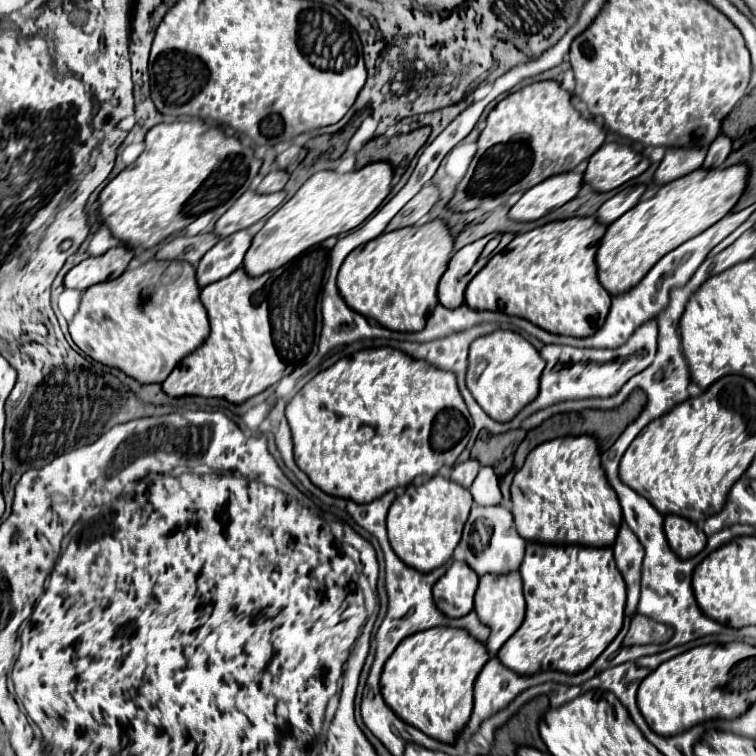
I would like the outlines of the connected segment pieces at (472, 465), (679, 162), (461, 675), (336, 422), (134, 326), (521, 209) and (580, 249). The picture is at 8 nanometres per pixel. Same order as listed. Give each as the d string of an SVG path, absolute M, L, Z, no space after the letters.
M468 459L468 461L458 463L458 465L454 467L450 479L456 481L458 485L462 485L462 487L468 489L468 487L474 483L474 477L478 475L478 471L480 471L480 461L476 461L476 459Z
M668 147L662 163L654 173L654 181L658 185L664 185L678 177L684 177L694 169L702 167L704 157L706 157L706 151L702 151L702 147L694 147L694 151L670 151Z
M432 627L430 631L418 631L418 635L406 637L394 655L384 665L380 687L382 697L388 707L394 707L394 713L398 713L406 723L420 729L428 737L434 737L438 741L452 743L456 733L462 729L462 725L468 723L472 713L472 687L474 681L484 667L484 663L490 659L484 643L480 643L476 637L472 637L466 629L456 627Z
M380 347L380 349L364 349L358 351L352 357L344 357L338 363L334 363L332 367L328 367L326 371L320 371L312 381L308 381L286 405L286 419L288 425L292 429L292 437L294 437L294 459L298 463L298 467L310 477L310 481L320 487L322 491L326 491L328 495L336 495L336 497L344 497L344 499L352 499L354 503L370 503L374 499L378 499L380 495L384 495L386 491L394 489L394 487L404 487L408 483L412 483L414 477L418 475L428 475L434 477L444 465L454 465L456 459L460 457L460 453L466 449L468 441L470 441L470 427L472 427L472 419L470 413L466 409L466 403L456 387L456 375L452 371L442 371L436 367L430 367L430 363L422 363L422 359L410 359L410 355L392 349L392 347Z
M150 259L136 269L126 269L112 281L102 281L88 287L82 295L82 305L70 321L74 343L92 359L118 367L140 383L162 383L172 369L192 351L196 351L210 333L208 315L200 301L196 269L186 261L156 261Z
M576 171L552 175L542 183L528 189L520 201L510 209L508 217L514 221L534 221L546 213L562 207L580 193L582 175Z
M572 217L562 221L552 221L542 227L536 227L528 233L520 233L512 239L512 243L498 255L494 255L488 265L470 281L466 289L466 303L472 309L488 309L488 311L504 311L508 315L518 315L538 323L550 333L572 335L572 337L588 337L600 329L610 309L610 293L598 281L596 267L596 251L590 245L598 243L600 235L584 233L584 219Z

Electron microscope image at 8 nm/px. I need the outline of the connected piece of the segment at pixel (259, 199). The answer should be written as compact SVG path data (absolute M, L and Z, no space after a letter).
M246 191L218 221L214 233L228 237L240 229L250 227L264 215L274 211L286 199L286 191L276 191L274 195L258 195L256 191Z

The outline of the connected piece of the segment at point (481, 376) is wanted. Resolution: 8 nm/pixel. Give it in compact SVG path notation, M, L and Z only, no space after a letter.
M494 331L478 337L470 345L466 385L478 405L496 421L510 421L524 405L538 395L538 381L544 369L544 359L520 333Z

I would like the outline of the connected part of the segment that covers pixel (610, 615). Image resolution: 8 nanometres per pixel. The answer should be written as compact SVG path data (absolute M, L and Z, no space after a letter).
M526 543L520 575L526 595L526 619L498 651L498 659L508 669L520 675L546 669L580 673L622 629L626 583L614 567L612 547Z

